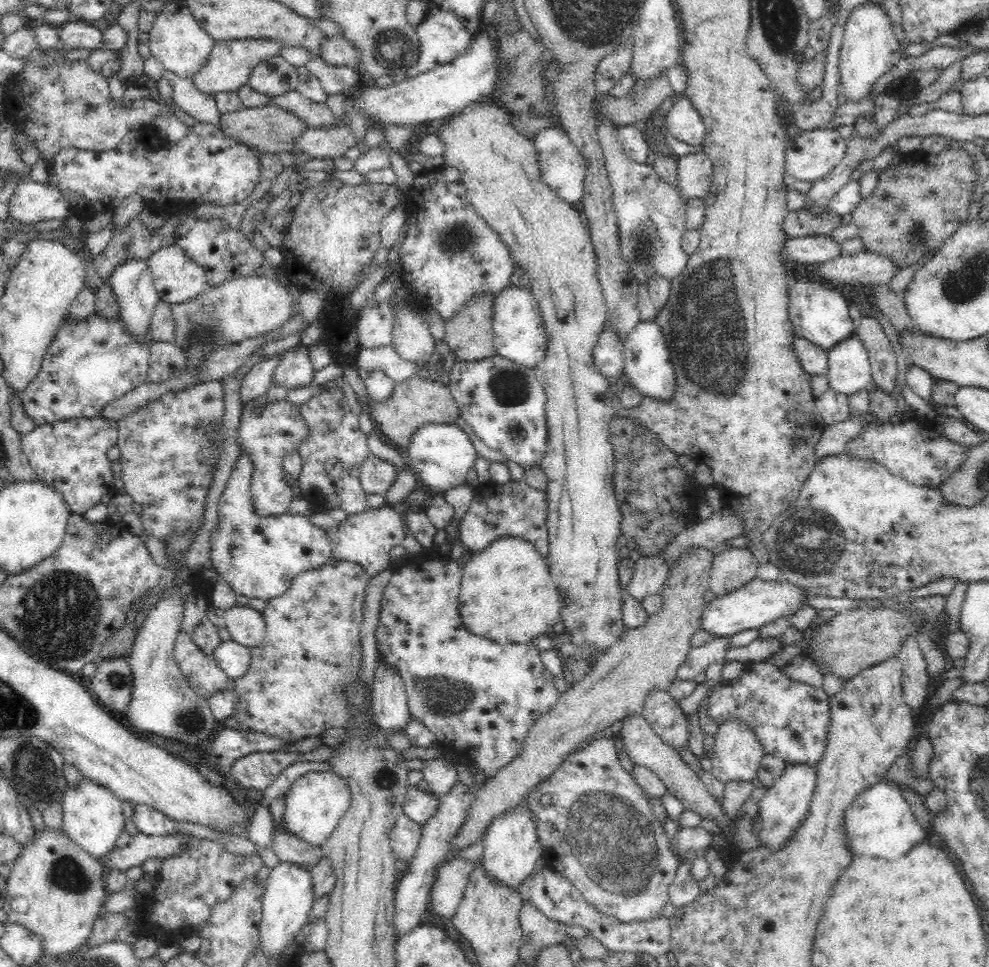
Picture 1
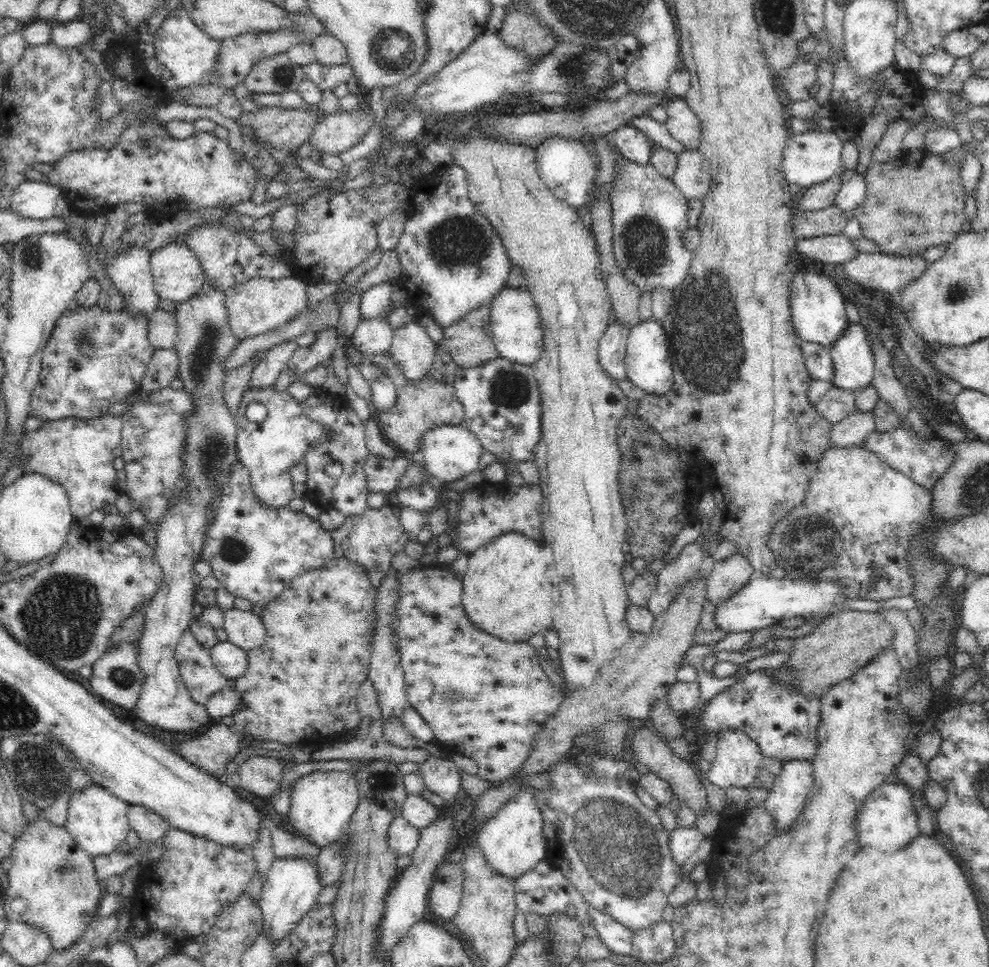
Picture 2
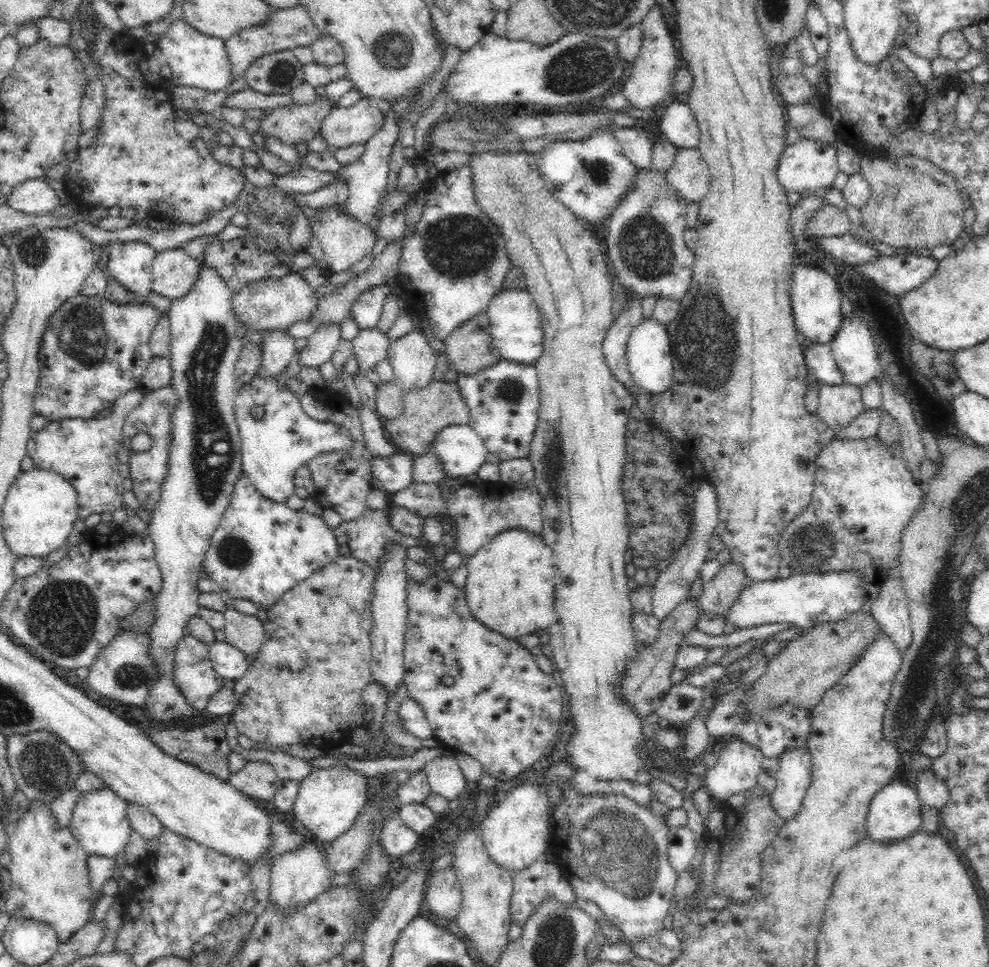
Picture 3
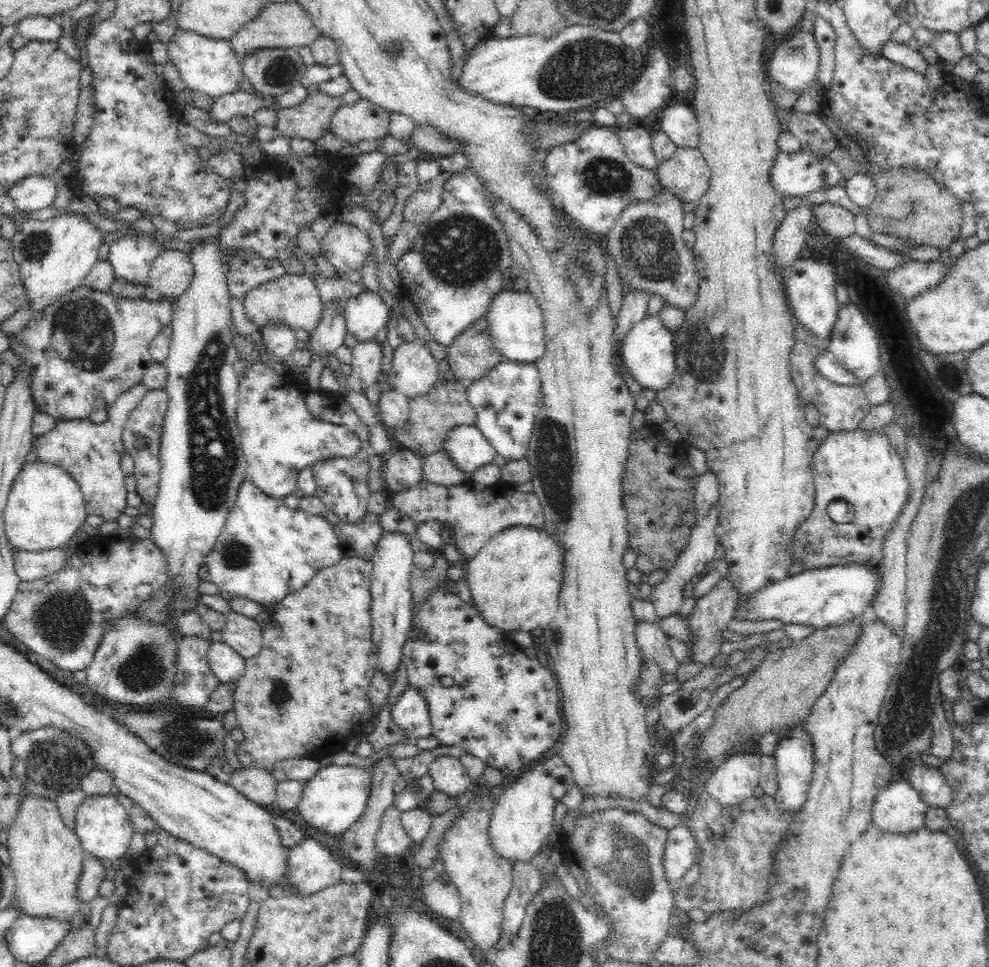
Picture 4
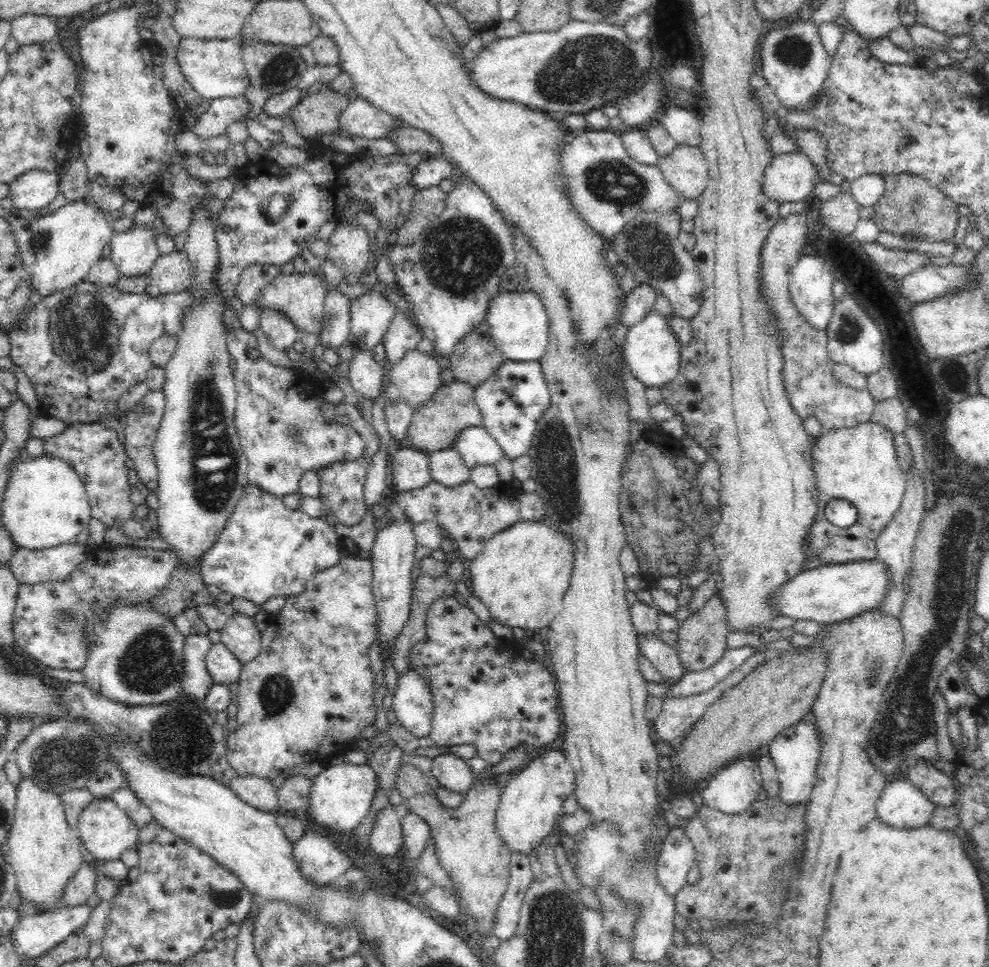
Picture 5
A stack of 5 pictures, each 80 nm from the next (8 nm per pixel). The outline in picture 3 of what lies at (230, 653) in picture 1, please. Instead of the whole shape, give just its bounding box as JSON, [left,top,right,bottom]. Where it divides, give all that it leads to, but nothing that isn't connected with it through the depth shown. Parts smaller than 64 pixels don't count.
[209,641,247,681]

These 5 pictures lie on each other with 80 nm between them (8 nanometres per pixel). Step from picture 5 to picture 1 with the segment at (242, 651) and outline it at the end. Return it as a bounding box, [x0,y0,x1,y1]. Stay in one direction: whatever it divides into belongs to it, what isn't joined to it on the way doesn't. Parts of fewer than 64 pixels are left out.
[224,605,265,649]

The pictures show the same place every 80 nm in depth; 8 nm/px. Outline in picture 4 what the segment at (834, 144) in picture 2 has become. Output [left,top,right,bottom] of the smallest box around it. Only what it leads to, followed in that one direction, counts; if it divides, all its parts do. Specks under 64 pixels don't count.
[770,150,842,199]

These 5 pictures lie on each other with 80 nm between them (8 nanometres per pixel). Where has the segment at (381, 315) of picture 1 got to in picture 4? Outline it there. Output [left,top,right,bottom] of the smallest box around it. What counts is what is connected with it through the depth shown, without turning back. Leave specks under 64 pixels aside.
[347,339,382,392]

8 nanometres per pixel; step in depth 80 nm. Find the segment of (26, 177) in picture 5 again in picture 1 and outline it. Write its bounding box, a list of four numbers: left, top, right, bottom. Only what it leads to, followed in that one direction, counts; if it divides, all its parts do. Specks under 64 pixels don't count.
[9,179,70,225]

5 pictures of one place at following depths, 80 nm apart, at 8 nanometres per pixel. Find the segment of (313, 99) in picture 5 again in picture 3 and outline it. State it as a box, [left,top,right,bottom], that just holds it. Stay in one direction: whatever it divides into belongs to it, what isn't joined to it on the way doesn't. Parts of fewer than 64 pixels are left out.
[260,96,336,145]

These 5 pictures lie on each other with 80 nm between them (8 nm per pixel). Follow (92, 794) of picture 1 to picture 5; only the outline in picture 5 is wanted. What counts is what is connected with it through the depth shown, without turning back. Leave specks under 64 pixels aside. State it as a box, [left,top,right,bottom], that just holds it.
[77,799,138,861]

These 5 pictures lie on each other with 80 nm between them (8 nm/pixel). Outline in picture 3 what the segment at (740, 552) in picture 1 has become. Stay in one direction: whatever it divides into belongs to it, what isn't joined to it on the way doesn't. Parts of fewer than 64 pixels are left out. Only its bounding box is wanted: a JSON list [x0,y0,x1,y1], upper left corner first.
[698,564,748,620]

